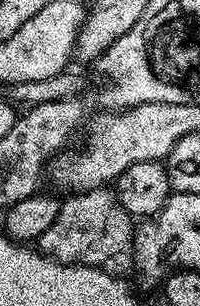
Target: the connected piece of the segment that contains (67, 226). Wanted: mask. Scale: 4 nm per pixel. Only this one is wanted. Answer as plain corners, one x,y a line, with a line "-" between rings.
108,188
72,192
60,203
60,211
54,224
42,232
38,249
45,258
64,266
103,267
115,254
129,249
134,238
134,218
124,211
120,201

